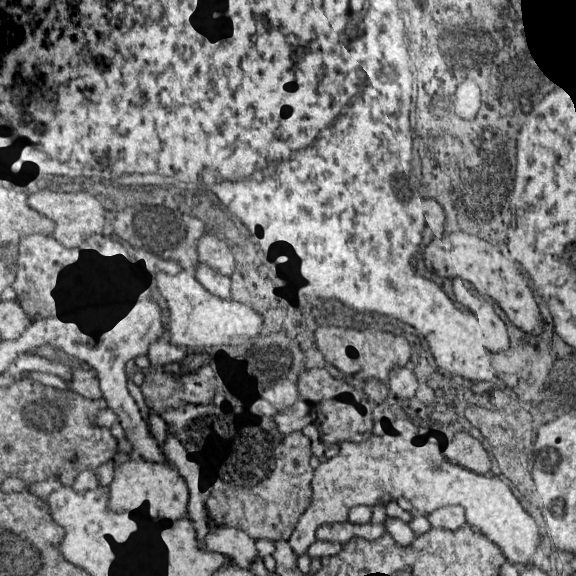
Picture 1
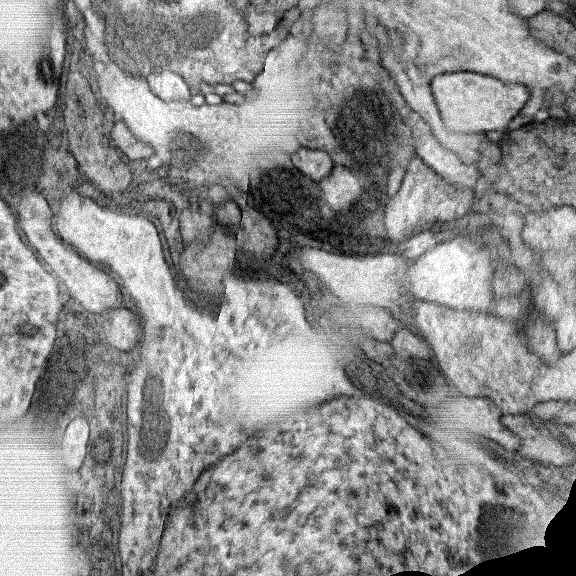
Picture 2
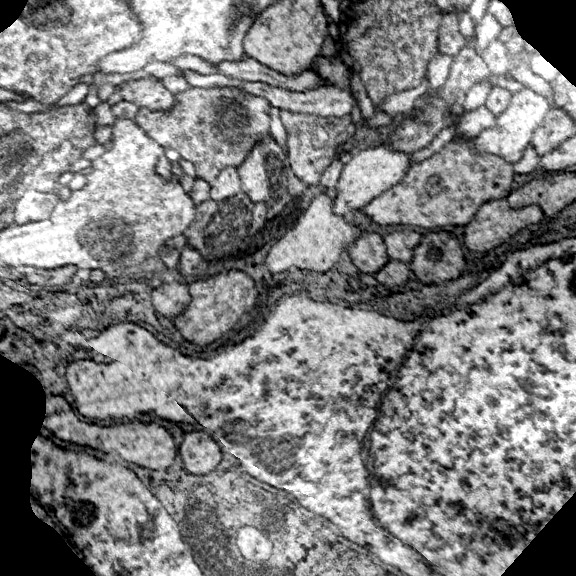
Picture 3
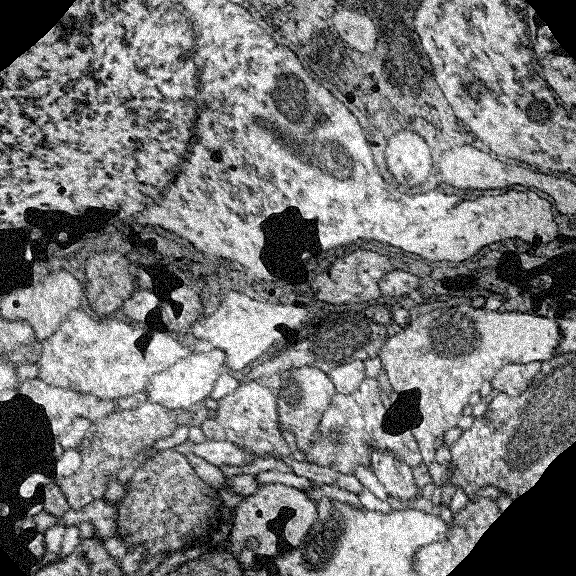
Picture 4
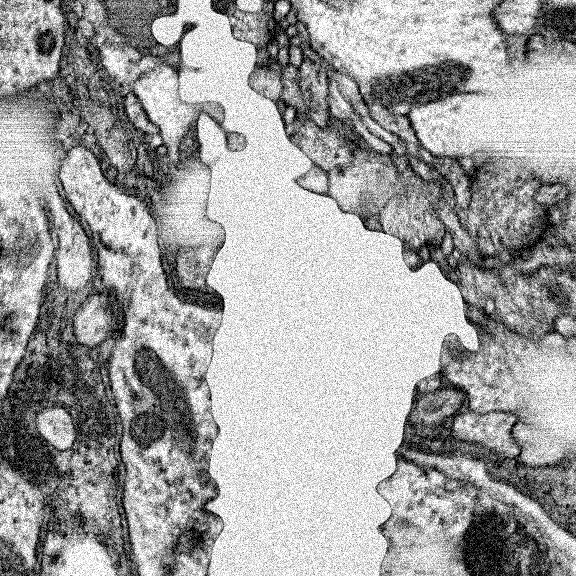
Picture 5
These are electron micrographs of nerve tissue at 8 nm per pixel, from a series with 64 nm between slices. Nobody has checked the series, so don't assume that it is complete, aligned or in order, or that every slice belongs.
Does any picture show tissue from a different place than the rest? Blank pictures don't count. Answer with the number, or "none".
none

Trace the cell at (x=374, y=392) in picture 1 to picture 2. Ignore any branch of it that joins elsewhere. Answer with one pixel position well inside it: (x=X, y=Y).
(x=229, y=215)

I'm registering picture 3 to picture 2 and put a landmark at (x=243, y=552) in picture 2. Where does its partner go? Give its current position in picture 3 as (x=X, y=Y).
(x=452, y=481)

